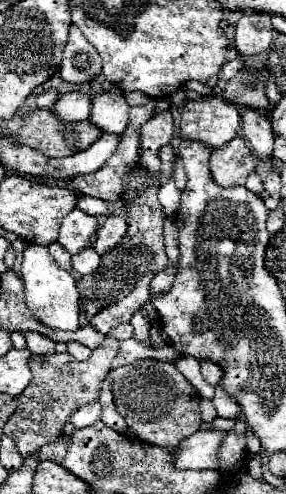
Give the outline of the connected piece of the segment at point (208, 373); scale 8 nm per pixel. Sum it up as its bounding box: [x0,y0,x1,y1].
[200,359,222,385]

